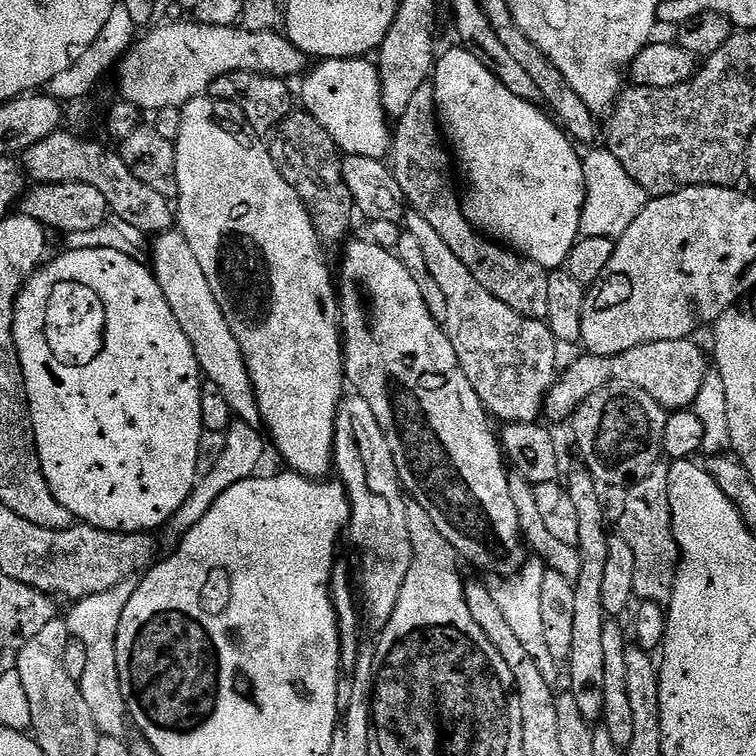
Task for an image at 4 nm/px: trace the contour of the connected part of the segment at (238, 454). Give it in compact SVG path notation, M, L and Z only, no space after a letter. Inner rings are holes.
M233 422L228 427L227 432L224 433L226 450L222 450L222 458L218 458L218 463L214 465L214 470L210 470L210 474L197 479L186 502L182 502L182 506L178 506L178 510L164 525L162 548L165 553L171 554L176 551L176 547L180 545L184 536L190 534L192 527L198 522L202 522L202 518L206 518L210 506L214 506L214 502L218 502L218 498L223 492L230 490L230 486L238 486L238 482L250 480L261 471L260 463L264 460L264 440L260 437L259 431L261 432L261 429L257 425L243 422Z

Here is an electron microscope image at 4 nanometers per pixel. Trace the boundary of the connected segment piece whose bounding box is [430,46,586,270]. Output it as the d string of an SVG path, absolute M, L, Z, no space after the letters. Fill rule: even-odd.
M462 46L455 47L450 49L445 56L443 53L437 59L430 82L434 86L436 114L442 125L443 135L454 153L454 160L458 165L459 171L460 168L464 171L464 184L468 189L463 189L462 203L466 218L483 235L511 248L512 251L520 253L521 256L525 256L528 260L538 262L538 266L549 270L563 269L568 263L568 255L572 253L572 248L581 237L580 219L582 218L584 203L586 202L584 161L581 153L576 153L578 151L577 145L573 143L568 133L556 123L555 119L543 107L537 106L533 101L518 98L518 94L510 94L510 90L506 90L506 86L502 86L502 82L498 82L496 75L485 64L478 62L478 58L474 58L474 54L470 54Z

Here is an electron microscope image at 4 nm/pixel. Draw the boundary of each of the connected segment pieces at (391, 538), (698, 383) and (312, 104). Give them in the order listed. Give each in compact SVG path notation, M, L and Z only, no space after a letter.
M359 394L349 395L336 414L334 472L348 493L350 529L364 559L366 620L383 626L394 614L398 594L402 594L402 582L406 582L406 574L410 574L412 543L410 526L406 522L409 501L400 487L394 454L390 454L390 442L386 442L386 434L382 434L382 426L378 426L370 402Z
M692 338L639 344L634 346L634 350L626 350L617 356L583 355L565 372L563 369L557 375L544 399L543 415L549 416L552 422L571 421L576 408L582 406L582 402L586 402L586 398L594 394L594 390L602 390L602 386L613 382L646 390L646 394L650 394L650 398L654 398L665 410L688 410L693 407L698 392L702 389L703 380L710 371L709 357Z
M368 58L321 59L317 63L320 65L316 69L313 67L303 77L304 85L301 86L300 92L298 88L298 100L299 103L300 100L304 103L301 104L303 111L318 118L318 123L326 129L330 138L334 138L344 156L384 160L391 153L394 132L382 102L380 69L370 61Z

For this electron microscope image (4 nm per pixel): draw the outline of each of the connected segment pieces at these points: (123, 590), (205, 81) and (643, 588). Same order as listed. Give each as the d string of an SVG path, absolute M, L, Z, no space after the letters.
M139 575L118 582L118 586L110 586L110 590L102 590L102 594L90 594L86 598L75 601L66 613L68 634L71 639L82 642L86 649L86 671L82 673L79 686L82 698L86 698L86 706L90 706L90 714L94 714L96 729L101 736L124 740L130 730L130 717L126 698L122 694L122 682L118 674L118 622L122 622L122 614L126 611L126 602L134 598L134 590L138 590L141 577Z
M161 23L161 28L154 29L149 36L141 35L133 43L118 64L119 95L125 101L145 113L155 114L166 106L181 109L186 102L205 95L222 74L261 72L263 76L293 78L309 67L309 57L279 31L251 32L243 26L188 23Z
M667 463L654 466L646 478L636 481L627 489L626 510L618 523L618 534L634 550L635 599L649 604L667 605L672 599L676 569L680 567L680 547L672 539L672 511L668 505Z

